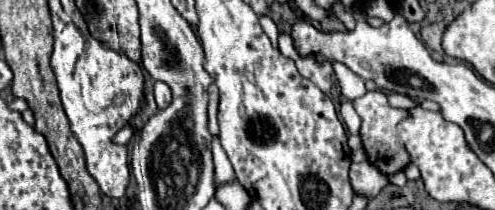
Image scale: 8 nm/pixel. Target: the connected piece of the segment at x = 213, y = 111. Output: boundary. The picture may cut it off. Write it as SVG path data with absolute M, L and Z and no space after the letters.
M215 85L209 87L209 131L213 135L219 133L219 127L217 127L217 105L219 105L219 91Z

